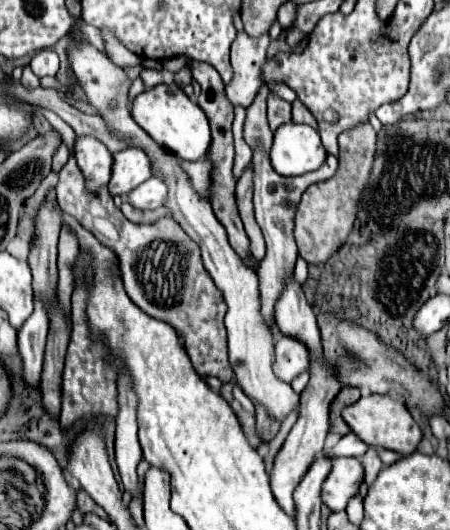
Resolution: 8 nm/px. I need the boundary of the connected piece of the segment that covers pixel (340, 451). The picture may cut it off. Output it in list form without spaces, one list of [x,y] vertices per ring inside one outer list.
[[[355,433],[345,435],[333,449],[325,451],[329,457],[363,457],[367,453],[369,445],[363,443]]]

